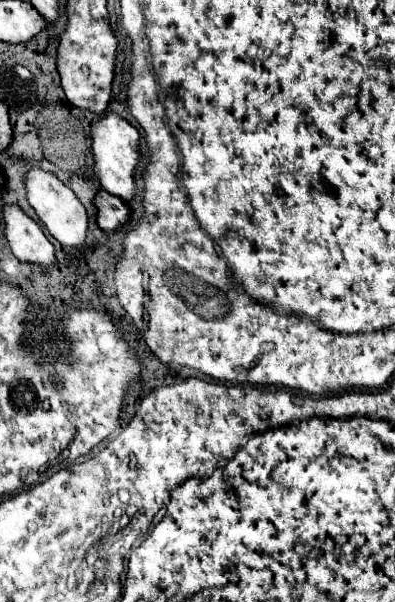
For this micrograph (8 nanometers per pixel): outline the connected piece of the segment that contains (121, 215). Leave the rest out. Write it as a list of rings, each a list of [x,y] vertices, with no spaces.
[[[100,189],[92,203],[96,207],[96,223],[104,231],[116,231],[130,217],[130,209],[124,205],[124,201],[108,191]]]

